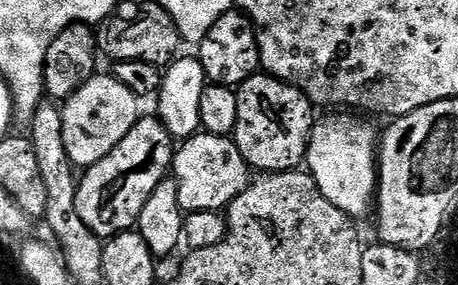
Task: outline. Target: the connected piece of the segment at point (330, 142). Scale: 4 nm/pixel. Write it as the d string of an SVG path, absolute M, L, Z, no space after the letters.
M328 114L315 121L312 133L308 139L308 154L306 157L306 171L314 178L318 190L338 210L342 210L349 218L364 216L373 211L376 199L376 186L378 183L378 132L375 132L364 119L356 114Z

